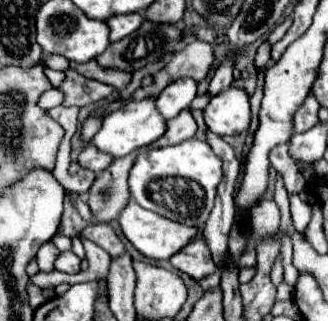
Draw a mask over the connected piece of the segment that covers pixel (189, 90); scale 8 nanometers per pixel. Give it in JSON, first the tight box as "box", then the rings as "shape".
{"box":[158,78,198,118],"shape":[[[180,78],[166,86],[158,96],[158,106],[160,112],[164,112],[164,118],[174,118],[180,114],[180,110],[188,108],[196,98],[196,86],[198,82],[192,78]]]}

